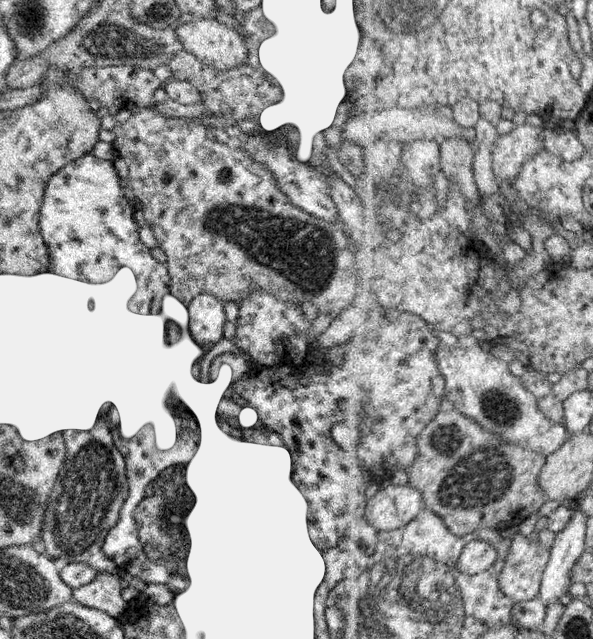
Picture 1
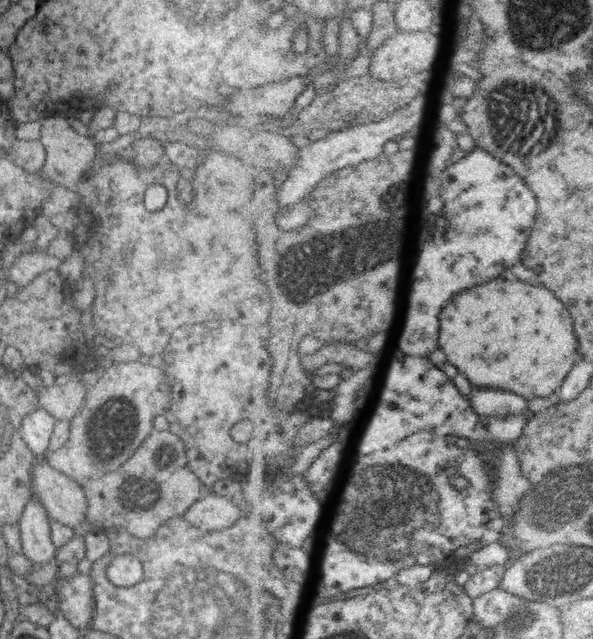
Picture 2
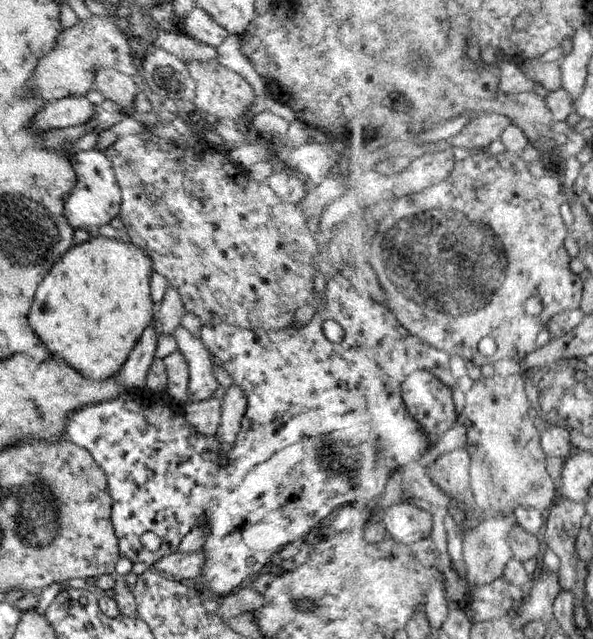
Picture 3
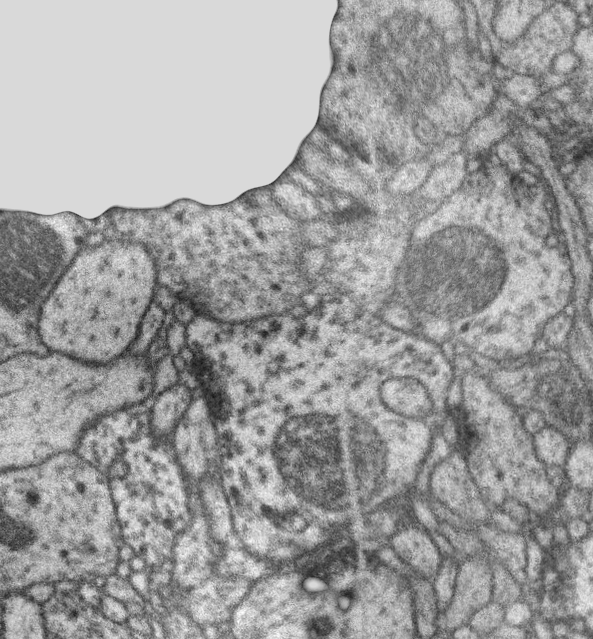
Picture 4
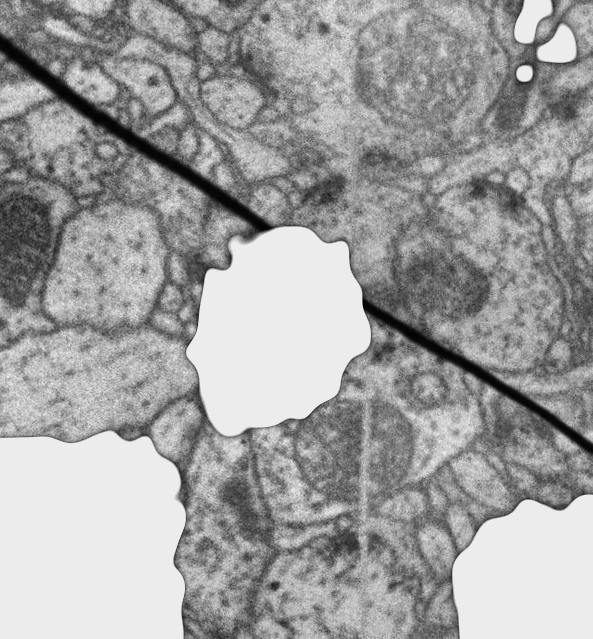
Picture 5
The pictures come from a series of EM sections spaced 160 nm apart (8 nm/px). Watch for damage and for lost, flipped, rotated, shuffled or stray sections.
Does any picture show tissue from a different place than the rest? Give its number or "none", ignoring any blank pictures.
none

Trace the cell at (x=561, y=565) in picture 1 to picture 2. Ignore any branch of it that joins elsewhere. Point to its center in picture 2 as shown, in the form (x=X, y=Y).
(x=35, y=546)

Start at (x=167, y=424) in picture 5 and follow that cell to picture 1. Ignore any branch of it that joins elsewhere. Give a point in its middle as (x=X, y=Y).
(x=204, y=317)

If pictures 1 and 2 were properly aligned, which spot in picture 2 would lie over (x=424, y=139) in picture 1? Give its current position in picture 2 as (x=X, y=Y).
(x=185, y=144)

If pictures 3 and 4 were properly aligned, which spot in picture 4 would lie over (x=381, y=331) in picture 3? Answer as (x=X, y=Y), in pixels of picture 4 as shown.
(x=372, y=339)

